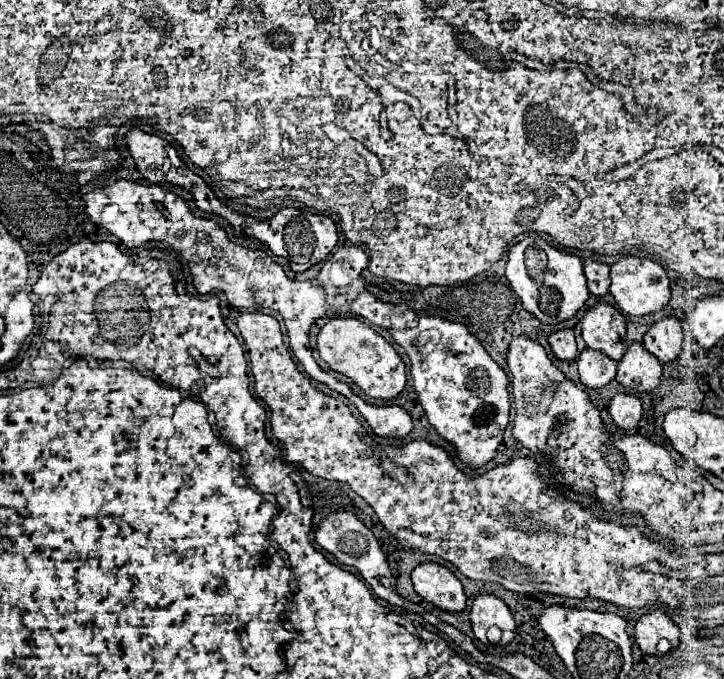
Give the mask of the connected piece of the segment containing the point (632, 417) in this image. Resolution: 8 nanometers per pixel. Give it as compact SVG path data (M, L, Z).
M617 394L617 396L613 396L613 400L609 404L609 416L621 432L629 432L629 430L637 428L639 420L641 420L641 412L643 412L641 400L631 394Z

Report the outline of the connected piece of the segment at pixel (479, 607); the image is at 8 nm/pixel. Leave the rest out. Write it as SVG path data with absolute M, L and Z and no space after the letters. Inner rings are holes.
M489 594L475 596L469 618L471 618L473 634L483 644L487 644L485 632L489 626L501 628L501 632L503 632L503 638L499 642L501 646L507 646L515 638L515 620L513 620L507 604L503 600L499 600L497 596L489 596Z

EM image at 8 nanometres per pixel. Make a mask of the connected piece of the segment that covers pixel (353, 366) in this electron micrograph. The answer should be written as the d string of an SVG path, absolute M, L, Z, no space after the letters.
M331 318L317 336L317 346L323 362L347 376L355 386L359 386L369 398L375 400L393 400L397 394L403 392L407 376L405 376L405 364L401 356L395 352L395 348L379 336L375 330L371 330L367 324L355 320L355 318Z

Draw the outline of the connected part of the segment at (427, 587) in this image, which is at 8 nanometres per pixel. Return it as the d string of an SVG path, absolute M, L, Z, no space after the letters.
M421 564L411 574L415 592L435 604L445 612L463 612L465 610L465 592L461 582L449 572L445 566L439 564Z

